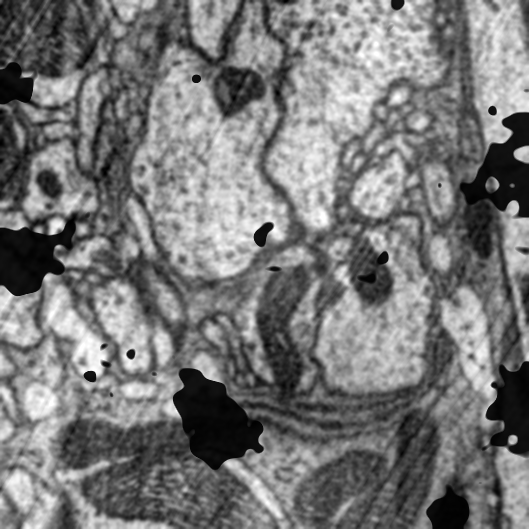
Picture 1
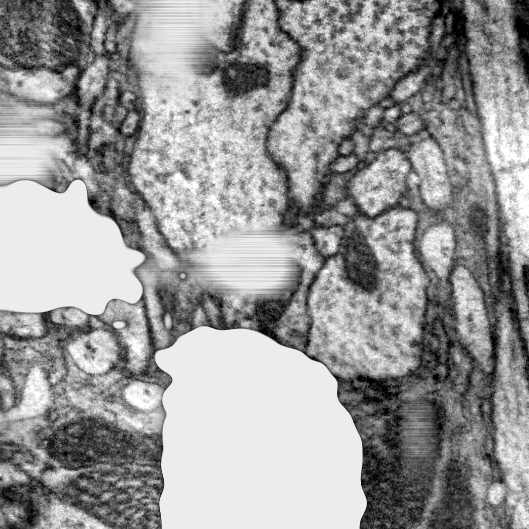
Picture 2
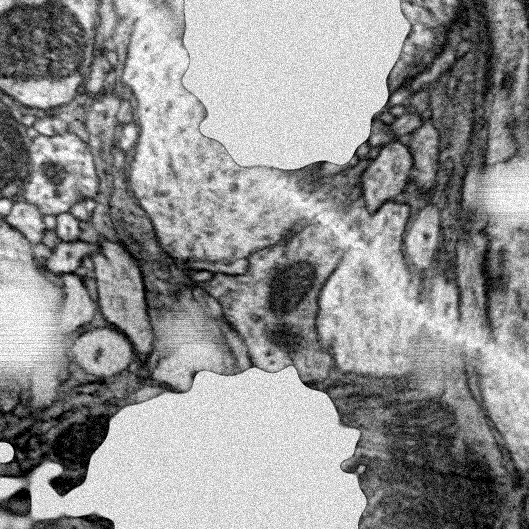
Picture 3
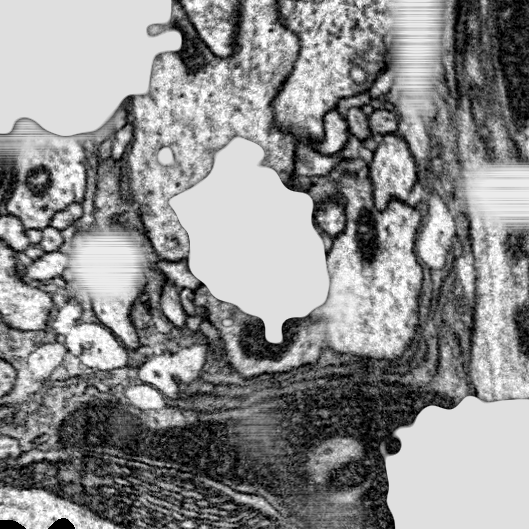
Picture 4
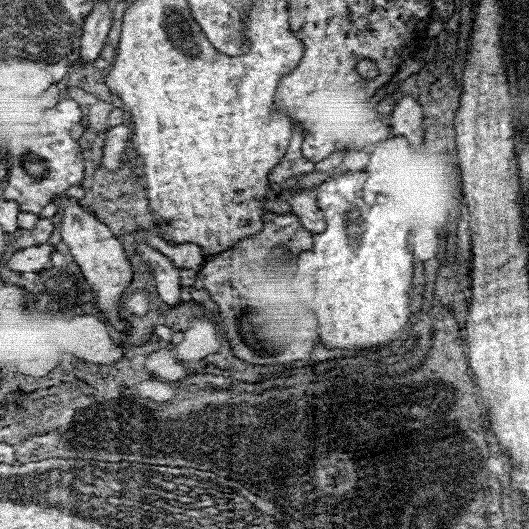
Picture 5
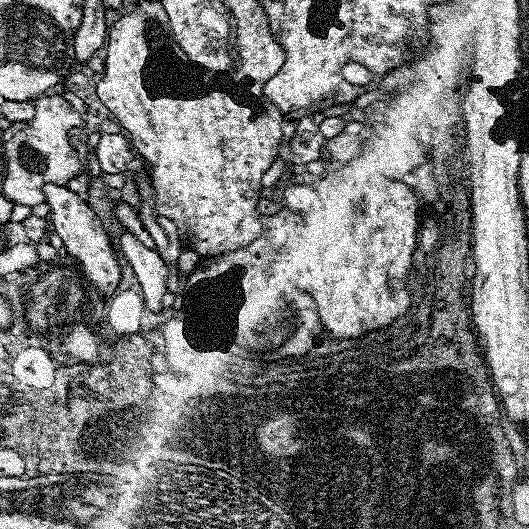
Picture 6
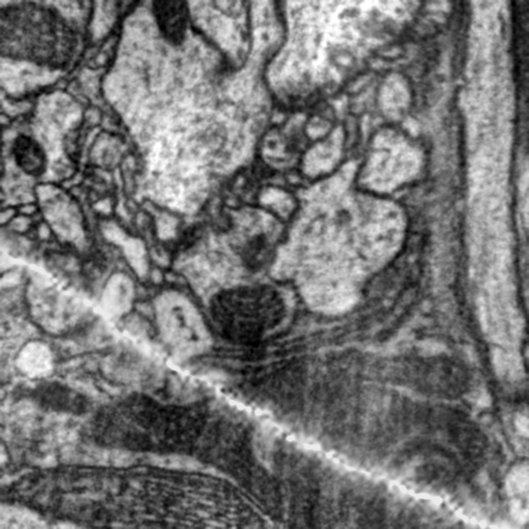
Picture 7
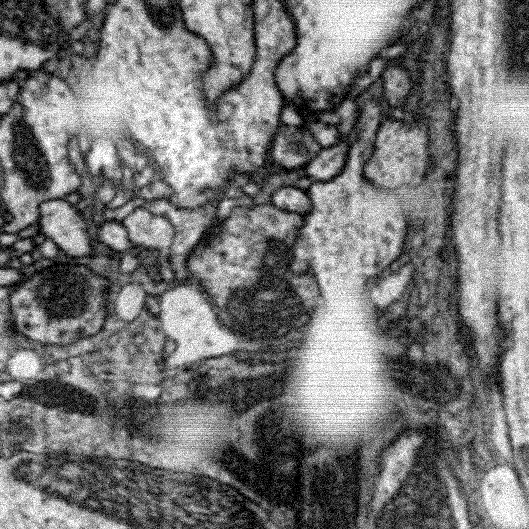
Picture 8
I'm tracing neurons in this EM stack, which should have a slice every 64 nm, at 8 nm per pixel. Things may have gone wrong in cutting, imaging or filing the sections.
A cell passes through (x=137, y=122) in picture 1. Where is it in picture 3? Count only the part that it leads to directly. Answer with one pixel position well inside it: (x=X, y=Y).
(x=130, y=136)

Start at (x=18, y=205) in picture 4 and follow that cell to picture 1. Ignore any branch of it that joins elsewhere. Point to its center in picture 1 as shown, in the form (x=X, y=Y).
(x=56, y=185)

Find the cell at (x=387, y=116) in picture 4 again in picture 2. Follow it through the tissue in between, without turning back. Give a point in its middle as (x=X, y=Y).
(x=412, y=124)

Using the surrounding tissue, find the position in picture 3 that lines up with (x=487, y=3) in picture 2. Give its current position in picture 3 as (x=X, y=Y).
(x=508, y=8)

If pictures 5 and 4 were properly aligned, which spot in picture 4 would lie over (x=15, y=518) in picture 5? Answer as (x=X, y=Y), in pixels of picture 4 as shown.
(x=15, y=504)

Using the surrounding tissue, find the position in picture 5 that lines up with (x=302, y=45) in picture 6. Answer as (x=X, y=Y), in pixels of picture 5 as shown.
(x=319, y=38)

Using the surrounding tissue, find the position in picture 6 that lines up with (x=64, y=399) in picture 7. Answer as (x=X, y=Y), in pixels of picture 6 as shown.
(x=65, y=407)

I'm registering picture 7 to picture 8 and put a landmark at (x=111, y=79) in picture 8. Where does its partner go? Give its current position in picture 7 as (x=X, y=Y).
(x=116, y=85)

